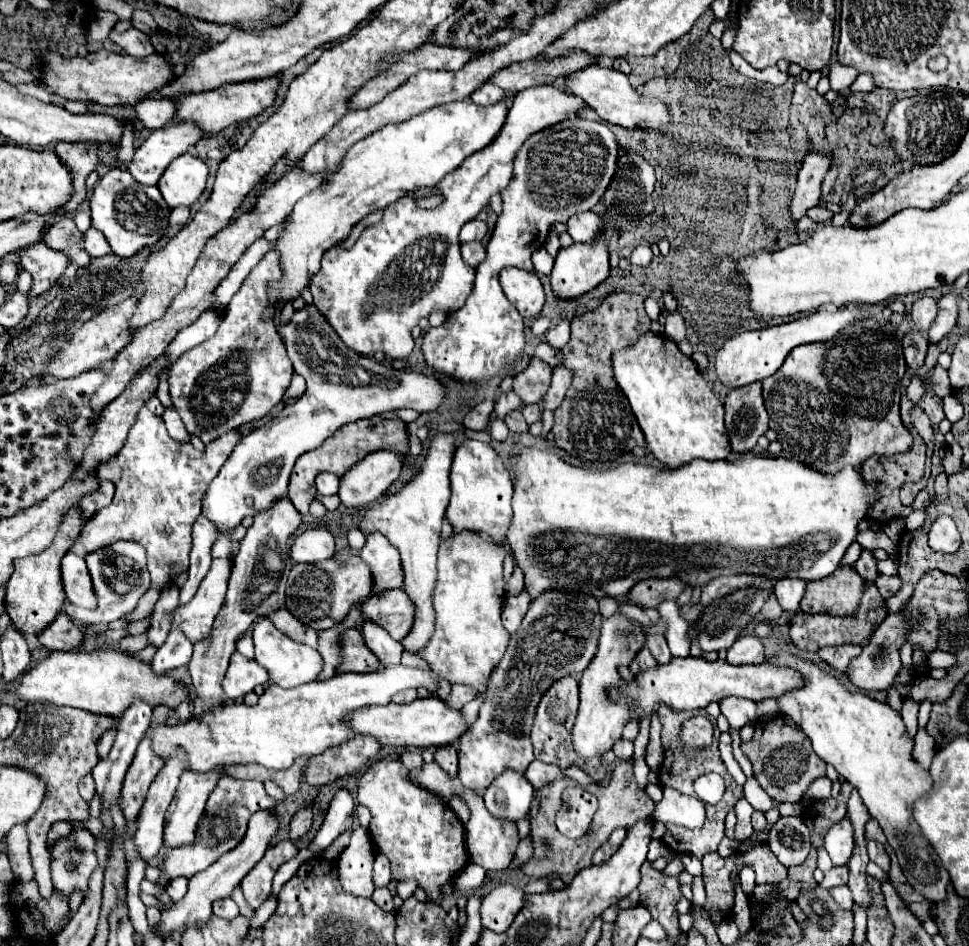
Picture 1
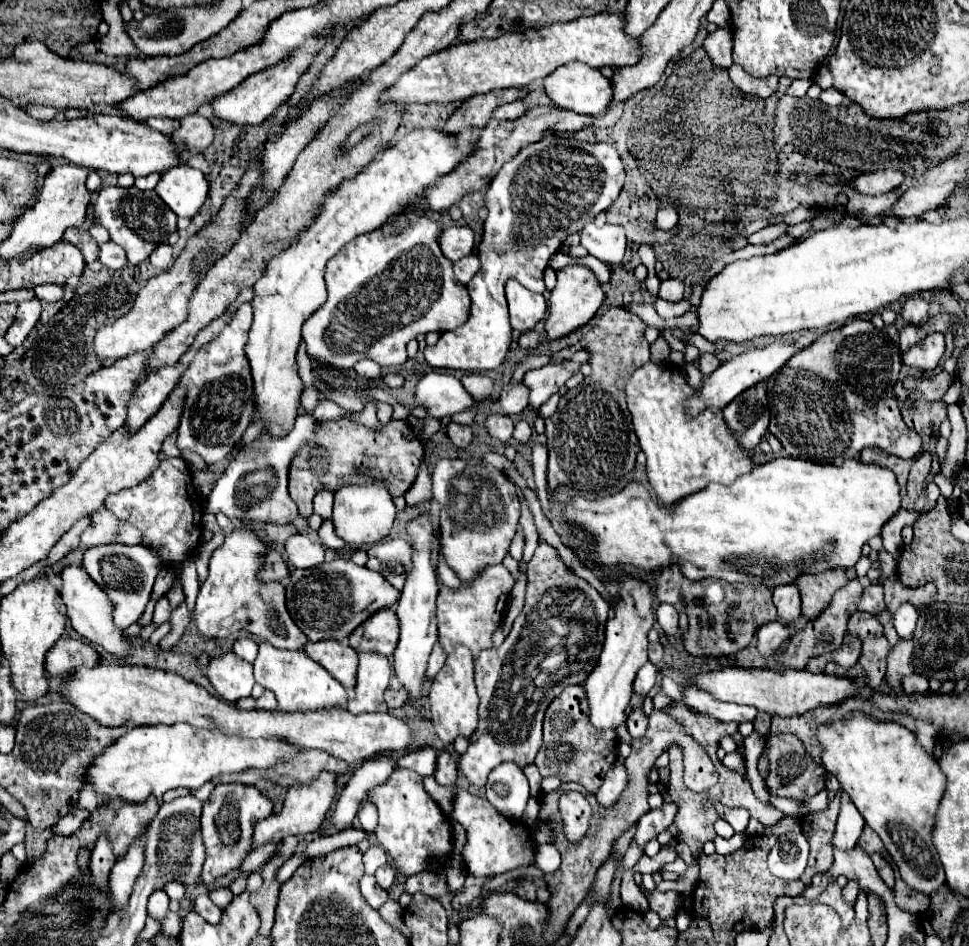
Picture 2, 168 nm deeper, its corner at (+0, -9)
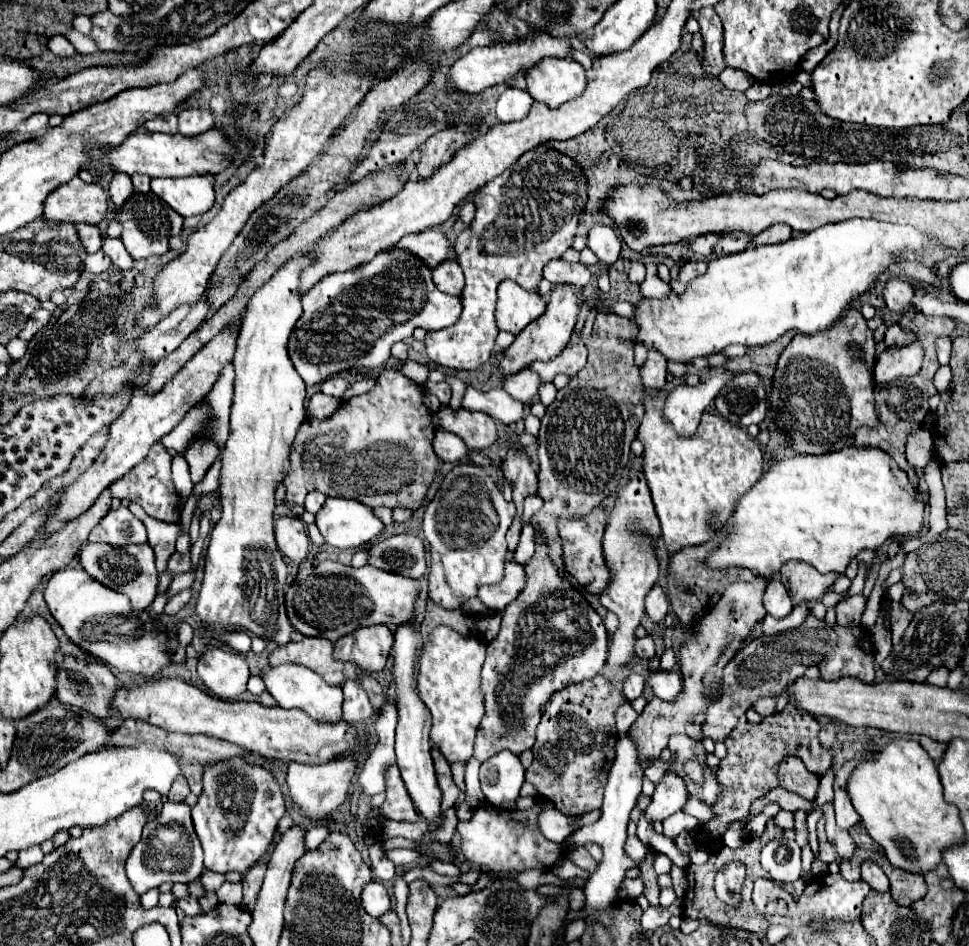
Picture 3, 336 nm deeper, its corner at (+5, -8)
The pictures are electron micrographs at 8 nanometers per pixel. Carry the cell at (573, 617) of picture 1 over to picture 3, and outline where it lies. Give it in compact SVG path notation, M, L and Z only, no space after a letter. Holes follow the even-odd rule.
M536 528L536 554L524 564L524 570L524 590L506 606L502 628L498 636L488 642L488 654L480 674L480 692L484 696L486 714L474 742L472 756L478 762L488 760L502 750L510 750L516 756L532 750L536 742L536 726L550 696L568 684L594 678L604 668L608 632L602 618L592 610L590 602L570 578L560 574L550 560L548 544L540 528ZM556 614L566 614L562 622L568 622L570 626L552 626Z

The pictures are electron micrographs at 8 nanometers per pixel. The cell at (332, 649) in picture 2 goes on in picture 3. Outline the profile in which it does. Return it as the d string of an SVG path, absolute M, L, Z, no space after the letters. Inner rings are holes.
M302 638L298 642L288 642L282 648L276 648L270 654L270 664L278 666L278 662L296 662L302 666L310 666L314 672L322 674L324 680L332 686L342 686L344 662L334 658L334 644L326 638Z

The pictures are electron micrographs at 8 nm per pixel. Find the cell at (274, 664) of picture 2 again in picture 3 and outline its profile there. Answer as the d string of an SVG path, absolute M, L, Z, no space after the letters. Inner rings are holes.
M286 662L280 666L270 666L266 664L264 670L260 672L260 678L266 684L266 690L272 694L272 698L278 702L280 708L302 708L308 714L312 714L312 718L320 718L320 720L336 720L342 718L342 688L330 686L320 674L316 674L314 670L302 666L302 664L294 664L294 662Z

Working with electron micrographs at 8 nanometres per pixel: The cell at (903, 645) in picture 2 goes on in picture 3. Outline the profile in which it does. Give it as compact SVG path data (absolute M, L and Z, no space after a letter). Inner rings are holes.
M890 602L890 622L892 622L890 630L892 630L894 644L898 644L902 640L910 620L912 620L912 612L908 612L900 602Z

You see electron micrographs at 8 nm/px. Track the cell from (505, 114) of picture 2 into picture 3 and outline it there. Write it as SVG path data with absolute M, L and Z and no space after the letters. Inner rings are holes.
M508 88L496 104L496 116L500 122L514 122L514 120L522 120L530 106L532 106L532 96L526 90L520 88Z

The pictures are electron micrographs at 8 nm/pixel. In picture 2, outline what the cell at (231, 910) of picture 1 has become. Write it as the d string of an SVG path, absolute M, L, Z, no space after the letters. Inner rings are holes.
M199 895L197 899L195 899L195 903L193 903L193 909L207 921L207 923L219 923L219 919L221 919L221 915L223 915L223 911L207 897L207 895Z

